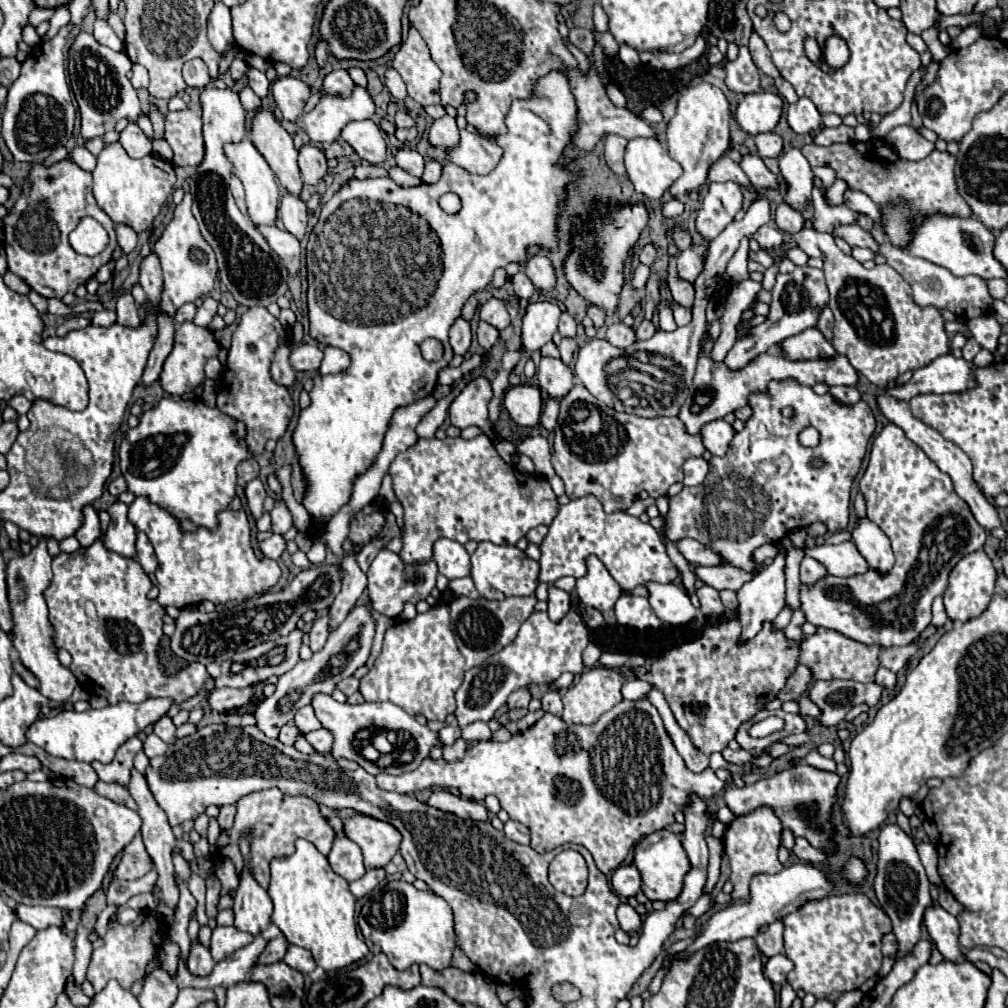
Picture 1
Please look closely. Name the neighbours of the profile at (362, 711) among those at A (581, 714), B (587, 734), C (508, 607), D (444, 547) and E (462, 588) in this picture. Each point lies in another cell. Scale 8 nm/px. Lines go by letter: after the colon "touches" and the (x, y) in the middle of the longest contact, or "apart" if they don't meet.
A: apart
B: touches (398, 774)
C: touches (394, 703)
D: apart
E: apart

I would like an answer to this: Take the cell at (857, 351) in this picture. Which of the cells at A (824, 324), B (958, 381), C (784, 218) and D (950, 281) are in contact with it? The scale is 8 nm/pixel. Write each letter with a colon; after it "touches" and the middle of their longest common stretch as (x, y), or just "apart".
A: touches (834, 321)
B: touches (931, 361)
C: touches (795, 231)
D: touches (910, 287)

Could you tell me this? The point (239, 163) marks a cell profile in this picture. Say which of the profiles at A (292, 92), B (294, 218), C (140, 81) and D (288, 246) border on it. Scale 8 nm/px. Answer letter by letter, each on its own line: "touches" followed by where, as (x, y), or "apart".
A: apart
B: touches (278, 205)
C: apart
D: touches (266, 225)

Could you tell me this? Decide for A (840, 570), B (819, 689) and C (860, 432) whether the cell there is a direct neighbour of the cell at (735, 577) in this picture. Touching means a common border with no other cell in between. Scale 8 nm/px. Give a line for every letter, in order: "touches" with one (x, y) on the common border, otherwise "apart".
A: apart
B: apart
C: touches (739, 567)

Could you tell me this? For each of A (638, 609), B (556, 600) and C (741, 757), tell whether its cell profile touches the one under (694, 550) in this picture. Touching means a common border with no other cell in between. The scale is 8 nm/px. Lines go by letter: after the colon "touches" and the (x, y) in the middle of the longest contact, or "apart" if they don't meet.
A: apart
B: apart
C: apart

